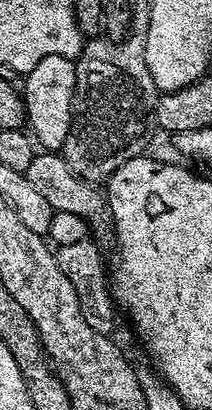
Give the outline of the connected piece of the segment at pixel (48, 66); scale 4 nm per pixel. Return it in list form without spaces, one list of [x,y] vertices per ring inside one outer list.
[[[46,55],[38,67],[34,67],[23,78],[22,96],[27,128],[35,144],[44,151],[60,151],[70,131],[72,100],[75,93],[76,62],[71,57]]]

